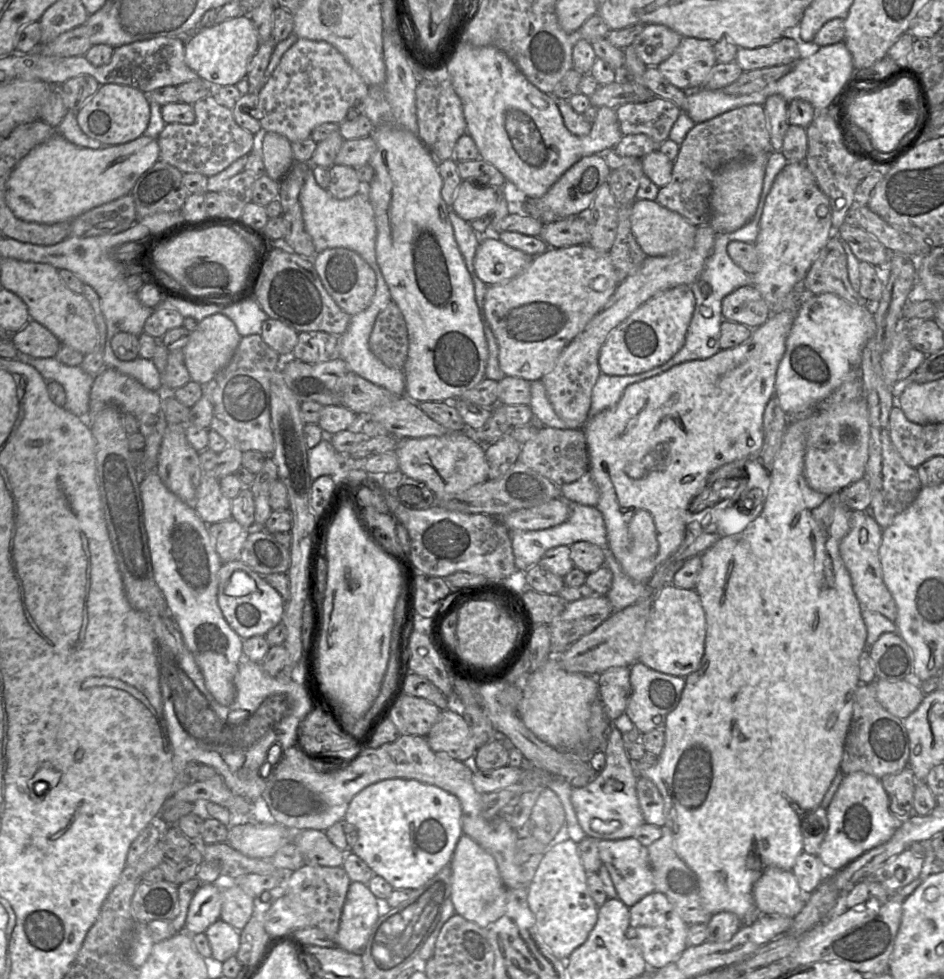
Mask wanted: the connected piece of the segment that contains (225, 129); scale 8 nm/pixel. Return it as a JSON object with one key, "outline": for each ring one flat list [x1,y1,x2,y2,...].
{"outline":[[212,95,193,104,195,121,186,125,166,124,158,137,160,160,183,173,199,173,206,177,216,175,255,148,255,137,234,120,232,109,216,102]]}

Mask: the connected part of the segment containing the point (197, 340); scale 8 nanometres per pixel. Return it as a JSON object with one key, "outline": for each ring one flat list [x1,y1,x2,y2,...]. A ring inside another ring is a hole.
{"outline":[[213,314,198,322,182,349,191,380,202,386,208,384,231,360,241,338,234,322,223,314]]}

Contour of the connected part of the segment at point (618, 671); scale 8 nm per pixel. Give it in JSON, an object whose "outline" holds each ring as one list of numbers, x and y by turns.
{"outline":[[611,667,597,676,599,698,606,715,614,721,625,712,630,694,630,667]]}

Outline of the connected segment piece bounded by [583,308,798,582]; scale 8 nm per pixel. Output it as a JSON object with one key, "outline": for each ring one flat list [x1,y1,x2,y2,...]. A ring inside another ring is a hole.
{"outline":[[789,309,778,314,771,314,759,327,752,329,752,334,742,344,719,350,713,356,683,362,668,371,626,387,620,400,612,407,589,417,583,427,586,437,589,471,598,487,599,500,596,505,601,512,607,533,609,546,627,576,636,582,647,582,657,567,681,545,686,532,686,512,694,505,709,485,709,476,728,463,740,463,742,459,757,454,764,442,763,413,767,403,775,396,775,378,778,365,785,353,786,339,792,328,798,309]]}

